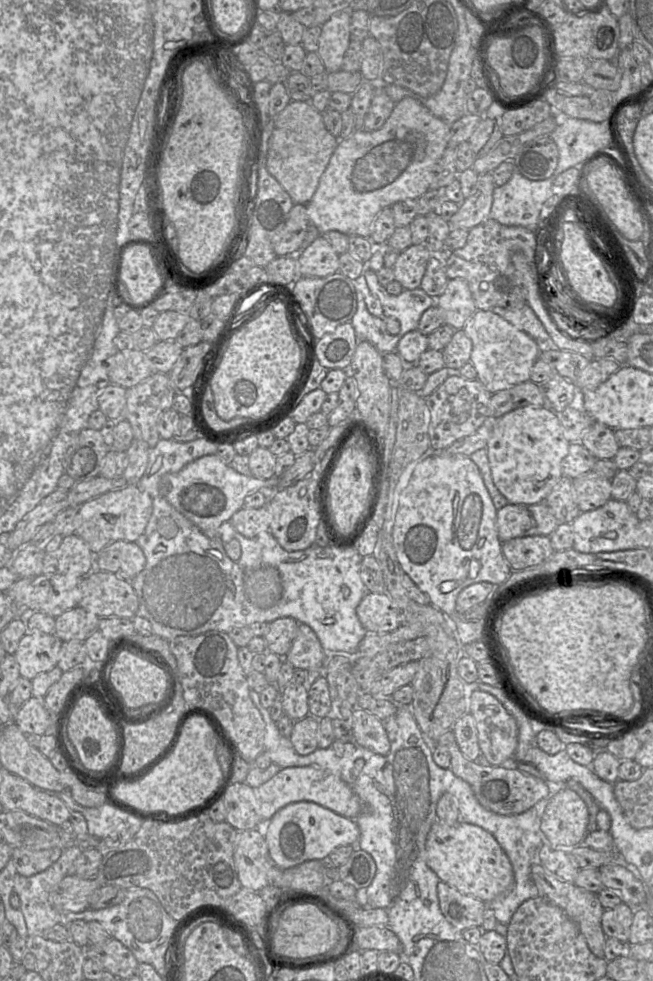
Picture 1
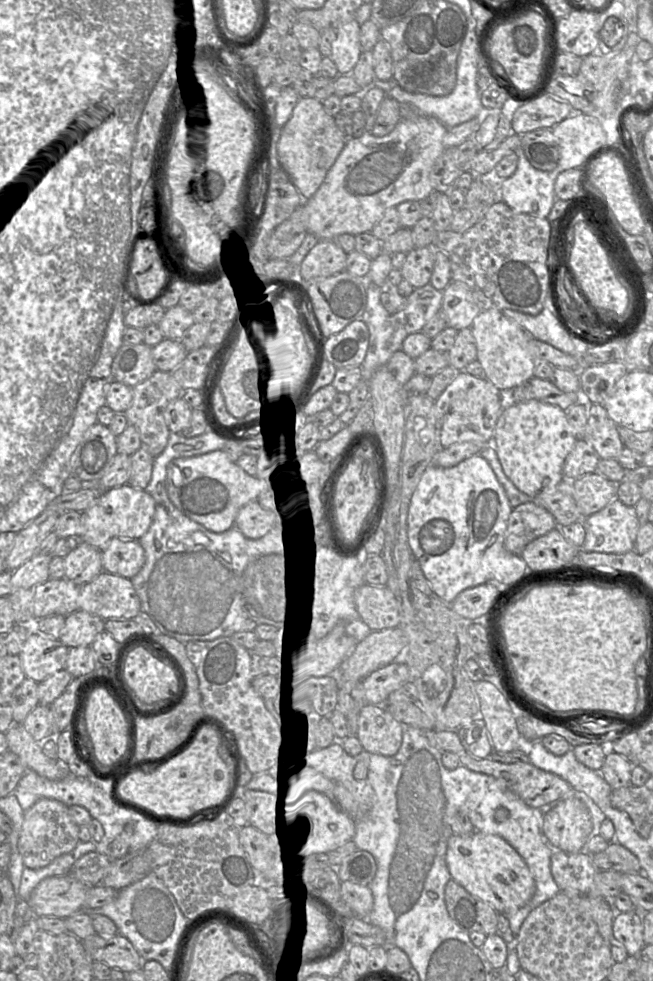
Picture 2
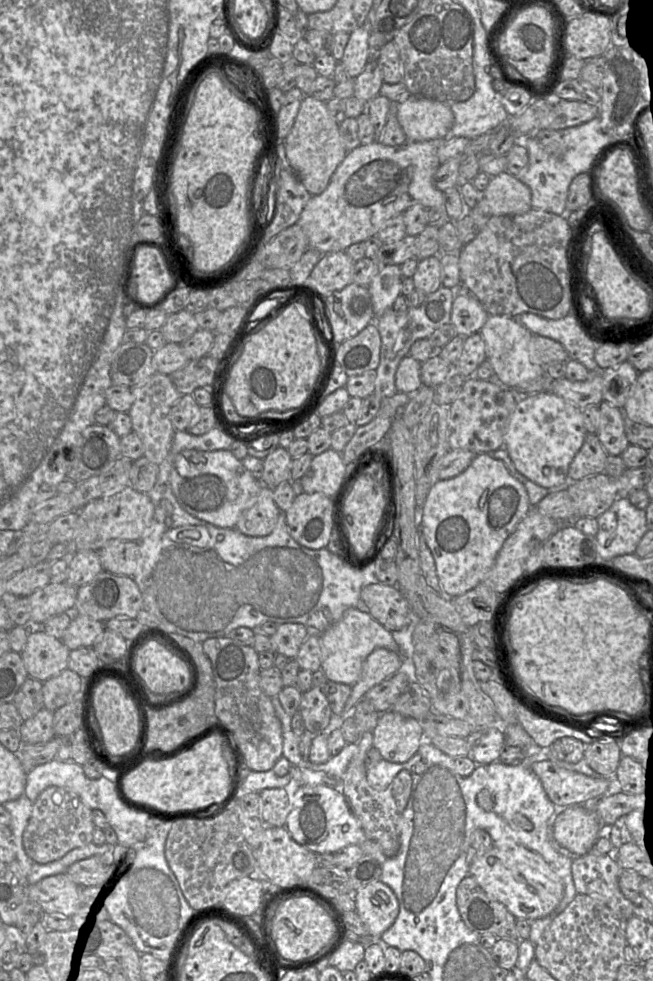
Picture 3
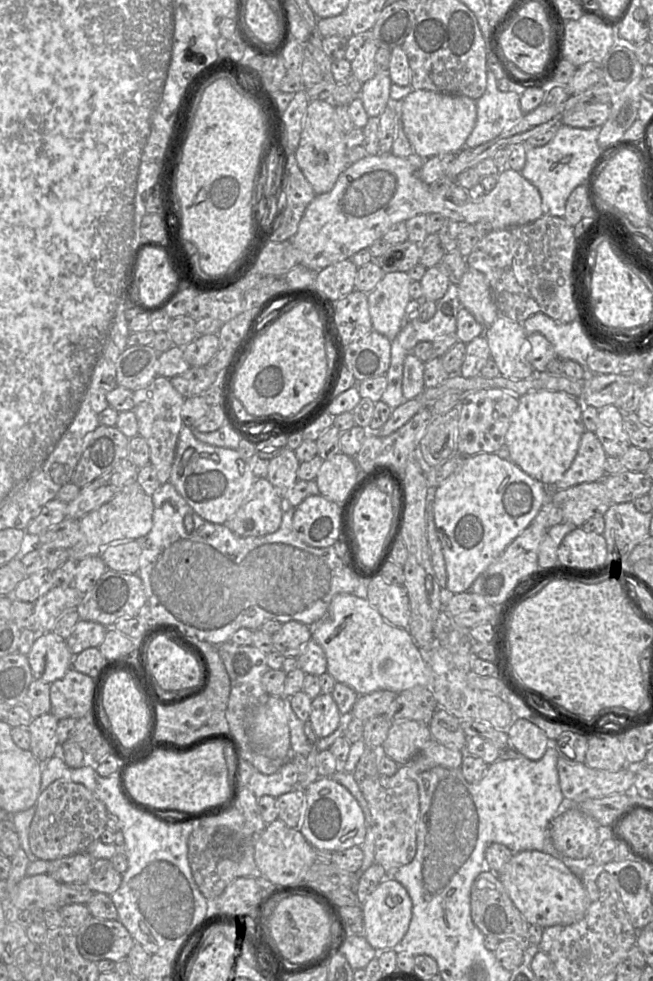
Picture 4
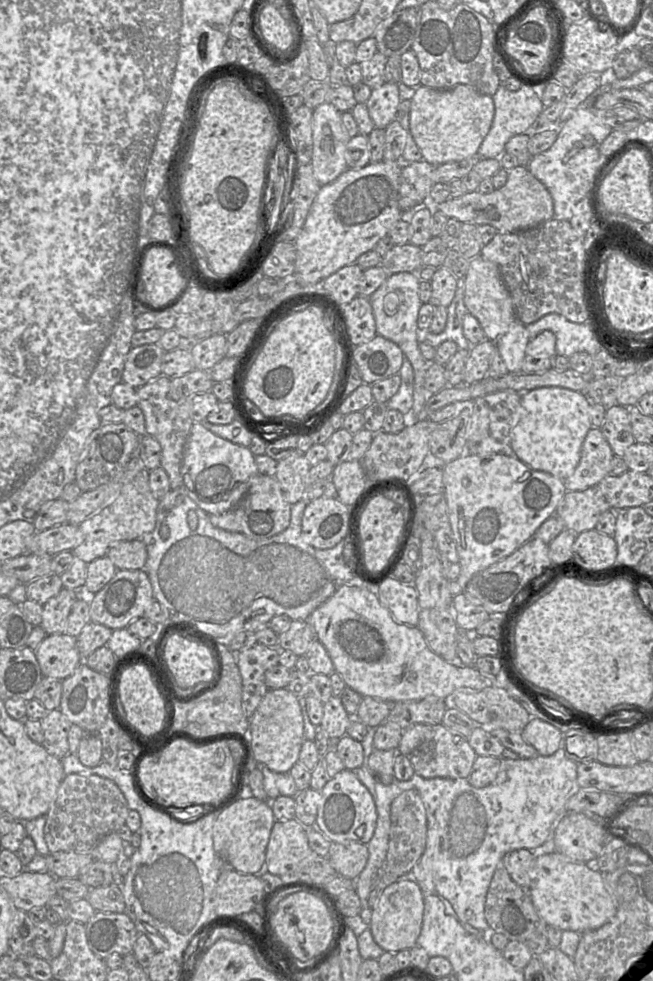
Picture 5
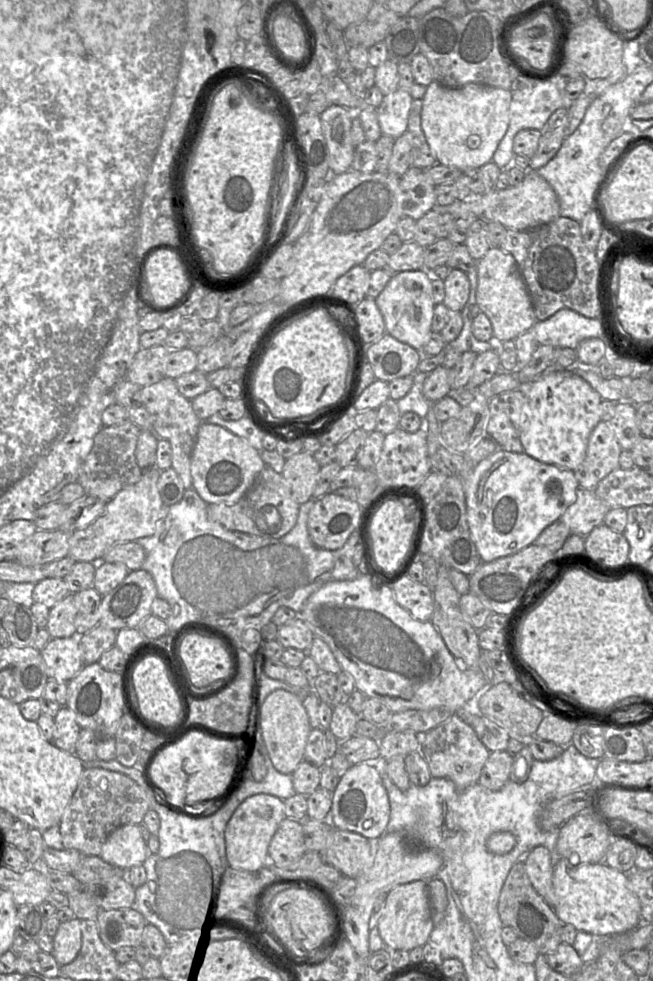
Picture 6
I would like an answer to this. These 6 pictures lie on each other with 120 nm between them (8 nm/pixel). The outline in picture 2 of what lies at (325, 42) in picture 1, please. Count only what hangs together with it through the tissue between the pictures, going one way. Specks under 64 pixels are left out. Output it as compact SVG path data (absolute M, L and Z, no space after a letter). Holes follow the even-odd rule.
M354 19L339 26L332 44L330 59L335 63L339 75L349 75L362 52L359 42L360 24Z

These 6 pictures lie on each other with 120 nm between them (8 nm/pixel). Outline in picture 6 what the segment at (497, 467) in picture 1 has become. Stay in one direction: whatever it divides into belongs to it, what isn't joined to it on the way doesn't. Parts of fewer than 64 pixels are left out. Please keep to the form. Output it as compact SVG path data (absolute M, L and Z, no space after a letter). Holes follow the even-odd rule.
M551 369L525 385L519 439L524 453L546 464L576 470L586 457L589 437L601 421L602 397L572 370Z

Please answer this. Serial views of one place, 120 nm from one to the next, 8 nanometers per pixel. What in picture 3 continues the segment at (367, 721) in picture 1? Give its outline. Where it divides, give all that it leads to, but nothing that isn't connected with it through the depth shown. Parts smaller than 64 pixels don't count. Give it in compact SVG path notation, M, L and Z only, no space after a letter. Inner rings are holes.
M392 710L381 713L372 737L383 760L393 763L407 762L425 741L419 720Z

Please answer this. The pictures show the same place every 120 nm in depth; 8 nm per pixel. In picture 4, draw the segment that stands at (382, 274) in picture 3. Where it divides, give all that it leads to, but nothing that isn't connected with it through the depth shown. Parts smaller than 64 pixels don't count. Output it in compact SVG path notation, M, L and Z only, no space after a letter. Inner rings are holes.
M407 272L386 273L375 289L368 293L368 307L372 329L393 340L405 324L405 311L411 300L409 287L412 279Z

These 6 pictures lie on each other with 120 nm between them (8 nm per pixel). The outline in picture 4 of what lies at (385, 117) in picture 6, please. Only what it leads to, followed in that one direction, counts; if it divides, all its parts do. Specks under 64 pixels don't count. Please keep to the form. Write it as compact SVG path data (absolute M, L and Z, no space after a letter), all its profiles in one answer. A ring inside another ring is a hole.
M378 72L372 79L362 84L357 96L369 117L378 118L390 101L392 82L388 72Z

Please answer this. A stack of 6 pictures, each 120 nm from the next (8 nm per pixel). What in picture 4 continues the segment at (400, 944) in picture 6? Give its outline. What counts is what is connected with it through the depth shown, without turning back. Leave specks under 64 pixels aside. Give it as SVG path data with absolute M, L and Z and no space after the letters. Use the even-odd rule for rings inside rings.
M387 877L361 904L363 935L377 951L397 949L409 928L413 904L406 888L393 877Z

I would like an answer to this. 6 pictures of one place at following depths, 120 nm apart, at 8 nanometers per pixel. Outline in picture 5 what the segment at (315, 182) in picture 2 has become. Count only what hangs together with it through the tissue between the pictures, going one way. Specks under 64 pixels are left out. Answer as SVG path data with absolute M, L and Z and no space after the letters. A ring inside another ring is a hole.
M329 102L312 111L313 152L310 165L321 186L331 183L348 169L346 147L351 138L342 125L341 113Z

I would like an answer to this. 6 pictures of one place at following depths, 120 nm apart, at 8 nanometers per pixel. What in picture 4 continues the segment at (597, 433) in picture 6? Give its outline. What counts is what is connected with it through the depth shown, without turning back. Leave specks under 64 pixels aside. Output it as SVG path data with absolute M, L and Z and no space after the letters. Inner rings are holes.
M595 432L582 434L575 459L554 490L563 490L582 483L602 480L606 476L607 454Z

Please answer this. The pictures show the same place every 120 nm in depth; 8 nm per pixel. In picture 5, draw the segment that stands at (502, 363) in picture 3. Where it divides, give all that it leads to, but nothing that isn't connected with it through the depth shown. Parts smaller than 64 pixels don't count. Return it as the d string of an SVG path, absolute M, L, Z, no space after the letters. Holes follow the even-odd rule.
M519 321L513 322L504 335L497 341L493 341L506 364L508 372L521 372L529 341L530 338L525 325Z

